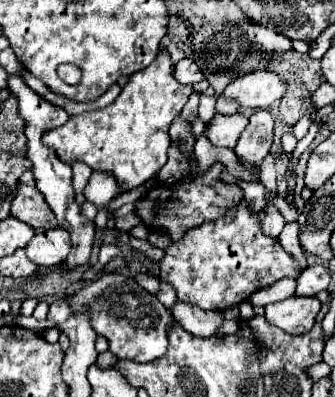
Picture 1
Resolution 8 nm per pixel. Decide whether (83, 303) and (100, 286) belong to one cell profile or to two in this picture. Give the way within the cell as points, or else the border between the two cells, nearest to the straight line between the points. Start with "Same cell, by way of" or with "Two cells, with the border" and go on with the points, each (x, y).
Same cell, by way of (88, 292)

